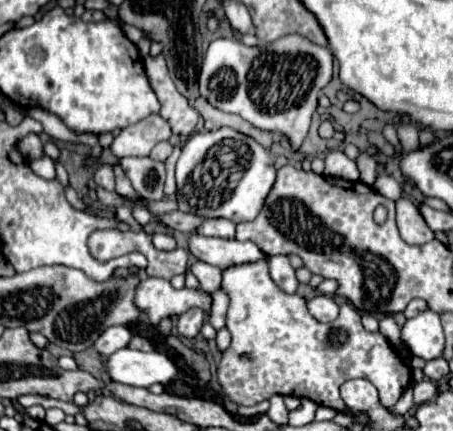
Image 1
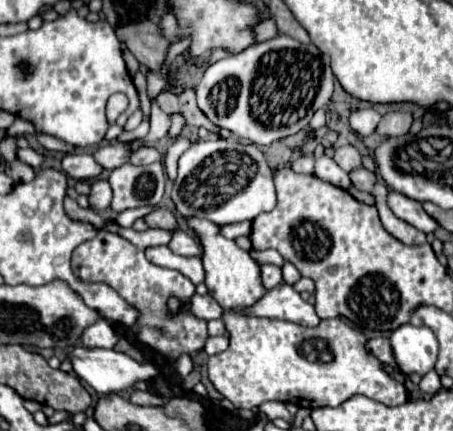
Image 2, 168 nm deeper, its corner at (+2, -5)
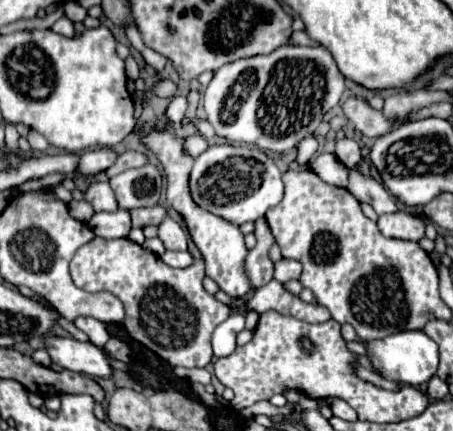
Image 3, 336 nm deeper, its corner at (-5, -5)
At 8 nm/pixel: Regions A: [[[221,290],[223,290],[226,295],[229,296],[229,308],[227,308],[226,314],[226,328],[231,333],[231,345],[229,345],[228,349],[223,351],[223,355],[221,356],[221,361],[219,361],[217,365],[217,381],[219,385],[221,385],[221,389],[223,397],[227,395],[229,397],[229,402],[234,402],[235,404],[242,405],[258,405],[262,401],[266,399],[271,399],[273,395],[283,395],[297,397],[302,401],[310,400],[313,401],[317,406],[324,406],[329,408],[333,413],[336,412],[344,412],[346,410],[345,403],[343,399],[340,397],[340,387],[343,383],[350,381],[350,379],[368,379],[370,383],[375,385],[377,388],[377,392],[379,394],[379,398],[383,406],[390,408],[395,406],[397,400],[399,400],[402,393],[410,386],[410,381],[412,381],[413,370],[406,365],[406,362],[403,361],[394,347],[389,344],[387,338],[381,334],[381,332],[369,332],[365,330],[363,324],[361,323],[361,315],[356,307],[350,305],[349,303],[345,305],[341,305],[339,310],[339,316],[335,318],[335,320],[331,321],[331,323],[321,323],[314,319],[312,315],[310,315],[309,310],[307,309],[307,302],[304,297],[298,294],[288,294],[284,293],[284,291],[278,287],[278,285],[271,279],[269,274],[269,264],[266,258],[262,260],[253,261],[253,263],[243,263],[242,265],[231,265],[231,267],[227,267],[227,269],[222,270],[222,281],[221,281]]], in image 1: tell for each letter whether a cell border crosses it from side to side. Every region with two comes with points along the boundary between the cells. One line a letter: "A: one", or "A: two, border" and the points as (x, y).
A: one

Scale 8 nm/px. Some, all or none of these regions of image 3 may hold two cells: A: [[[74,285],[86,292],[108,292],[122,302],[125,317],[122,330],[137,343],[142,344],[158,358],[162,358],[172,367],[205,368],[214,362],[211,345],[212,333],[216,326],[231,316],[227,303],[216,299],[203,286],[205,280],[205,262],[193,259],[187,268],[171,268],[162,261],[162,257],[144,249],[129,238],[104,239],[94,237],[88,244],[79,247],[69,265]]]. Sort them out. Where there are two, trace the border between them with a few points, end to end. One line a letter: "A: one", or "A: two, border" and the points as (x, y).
A: one

